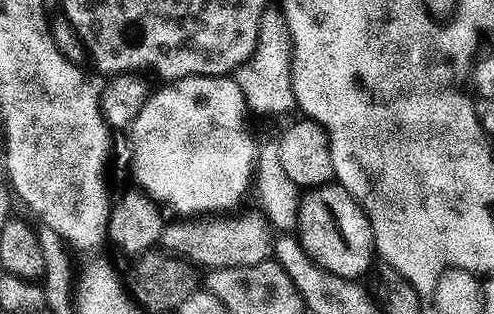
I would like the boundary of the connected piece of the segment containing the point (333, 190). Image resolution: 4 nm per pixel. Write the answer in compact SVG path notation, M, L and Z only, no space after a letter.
M331 181L325 187L311 187L303 194L296 238L308 253L308 257L312 257L312 261L317 267L323 267L324 270L336 277L361 280L369 272L376 259L374 234L366 212L337 181Z

